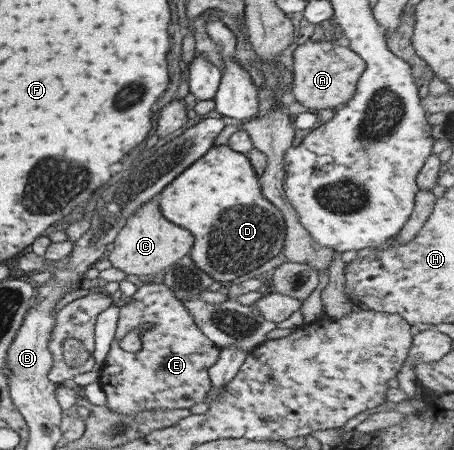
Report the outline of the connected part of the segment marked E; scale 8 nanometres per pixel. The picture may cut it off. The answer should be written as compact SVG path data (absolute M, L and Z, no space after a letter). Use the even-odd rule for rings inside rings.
M145 283L130 296L130 301L124 303L118 310L115 335L109 344L109 350L102 365L97 366L99 372L97 383L105 393L106 407L117 414L132 415L142 410L158 409L189 409L192 405L206 401L206 395L211 390L207 369L217 360L219 347L204 337L193 322L187 309L181 304L173 291L166 285ZM139 323L152 323L148 330L139 333L142 343L136 353L126 353L118 346L118 342Z

